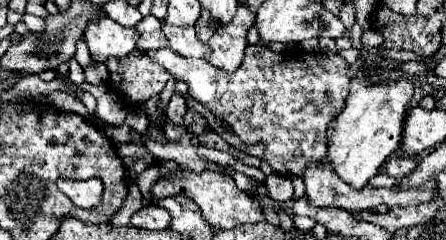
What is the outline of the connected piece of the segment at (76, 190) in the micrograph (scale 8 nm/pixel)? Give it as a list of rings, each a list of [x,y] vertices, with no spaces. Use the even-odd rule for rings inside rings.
[[[60,178],[58,188],[70,196],[70,200],[80,208],[94,208],[102,200],[102,180],[90,178],[90,180],[70,180]]]

